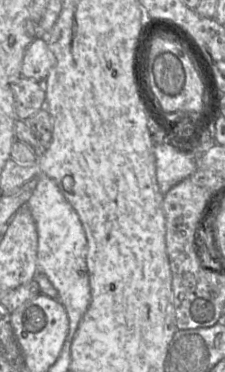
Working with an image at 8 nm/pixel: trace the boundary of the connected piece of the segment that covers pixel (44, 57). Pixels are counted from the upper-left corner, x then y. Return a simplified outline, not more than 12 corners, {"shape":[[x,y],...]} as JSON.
{"shape":[[37,37],[26,49],[21,75],[44,82],[55,63]]}

